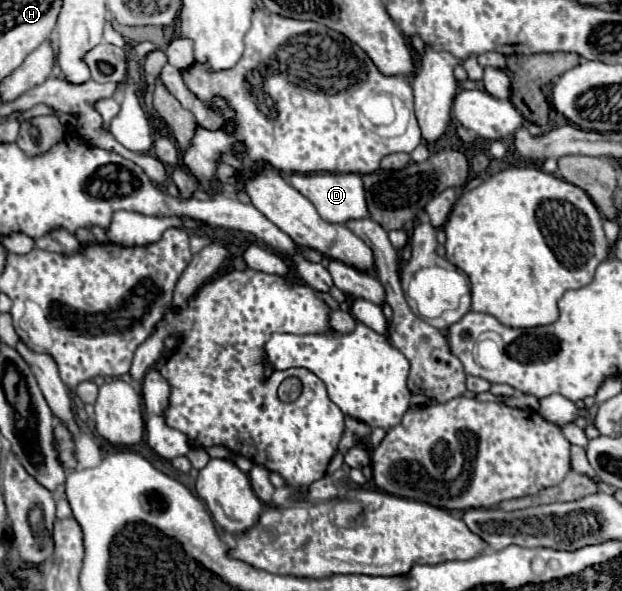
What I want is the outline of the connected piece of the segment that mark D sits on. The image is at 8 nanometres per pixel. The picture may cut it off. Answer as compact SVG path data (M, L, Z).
M315 172L315 174L291 174L289 182L295 190L299 190L311 204L317 208L323 220L343 224L353 218L367 218L367 204L365 204L365 190L359 174L329 174L329 172Z

